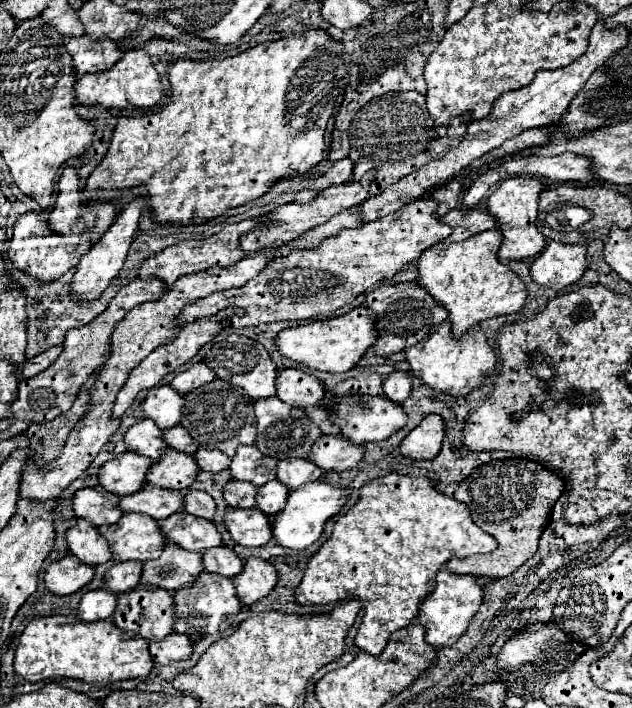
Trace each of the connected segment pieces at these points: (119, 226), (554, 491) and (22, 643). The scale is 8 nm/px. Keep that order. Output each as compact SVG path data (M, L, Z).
M137 197L131 203L127 203L125 209L113 221L113 225L105 231L105 235L97 243L93 243L91 249L81 257L81 261L77 265L77 271L75 271L75 277L73 277L73 283L71 283L71 287L73 287L71 291L73 291L75 297L79 297L83 301L97 299L97 297L101 297L105 287L111 283L111 279L117 277L117 273L123 267L123 261L127 257L127 251L129 251L129 247L133 243L133 235L135 235L135 231L139 227L139 217L141 217L143 207L145 207L143 197Z
M501 459L489 461L477 467L467 479L463 479L453 493L453 497L467 505L471 517L481 525L483 531L497 539L497 549L489 555L475 555L467 559L449 559L445 567L461 575L481 575L489 579L501 579L511 575L519 565L523 565L535 551L537 541L549 523L551 509L559 495L563 493L563 481L527 459Z
M51 615L41 617L25 627L15 649L13 669L27 681L43 681L57 677L81 679L87 683L93 681L123 681L133 677L149 675L153 661L147 651L147 641L139 635L127 637L111 621L67 621L69 617Z

